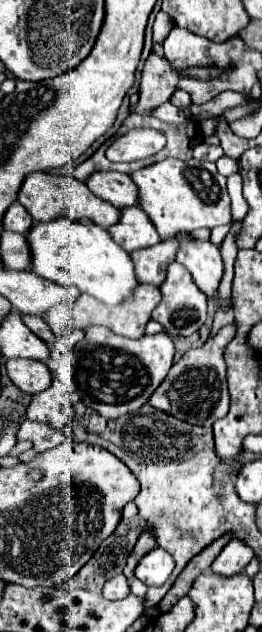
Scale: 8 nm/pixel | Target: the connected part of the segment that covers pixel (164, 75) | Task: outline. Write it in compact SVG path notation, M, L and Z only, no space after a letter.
M152 53L142 71L142 81L140 81L140 99L136 105L130 105L130 113L138 115L152 115L152 111L166 103L172 93L176 91L178 83L178 73L170 67L168 59L158 57Z

